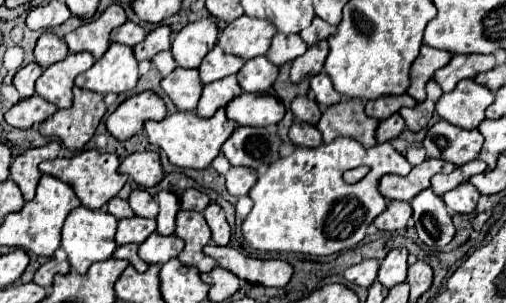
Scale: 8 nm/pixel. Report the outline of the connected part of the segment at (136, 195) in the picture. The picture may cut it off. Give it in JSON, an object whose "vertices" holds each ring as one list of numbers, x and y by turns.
{"vertices":[[139,187,133,189,131,197,129,197,129,205,131,205,133,213,139,215,139,217,151,217,151,219,155,219,157,213,159,213,157,199,147,189,139,189]]}

